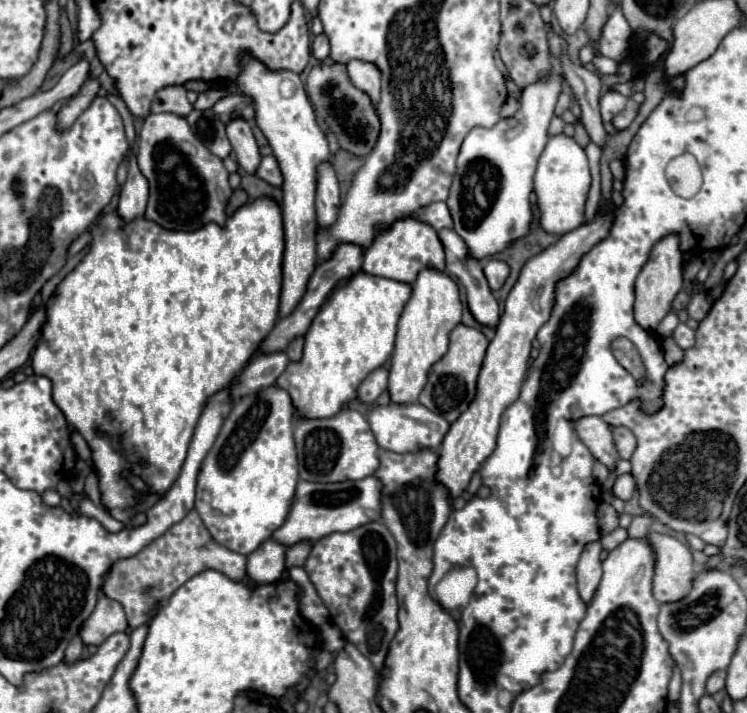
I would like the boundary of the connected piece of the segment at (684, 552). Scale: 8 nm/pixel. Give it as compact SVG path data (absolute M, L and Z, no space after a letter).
M649 533L647 541L655 553L655 575L653 575L655 599L659 603L669 603L687 597L695 579L689 545L663 533Z

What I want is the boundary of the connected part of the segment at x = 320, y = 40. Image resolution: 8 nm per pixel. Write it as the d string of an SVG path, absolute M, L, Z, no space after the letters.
M321 33L321 35L315 37L315 41L313 41L313 55L319 61L323 61L329 55L329 39L327 39L327 35Z

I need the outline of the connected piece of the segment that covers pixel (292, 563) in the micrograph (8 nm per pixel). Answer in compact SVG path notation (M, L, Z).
M297 543L297 545L289 547L287 555L285 555L285 567L287 569L291 569L291 567L303 567L305 561L307 561L309 549L311 549L311 543Z

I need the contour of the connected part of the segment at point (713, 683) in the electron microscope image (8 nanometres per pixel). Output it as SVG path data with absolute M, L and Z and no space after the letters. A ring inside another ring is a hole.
M715 671L715 673L707 679L707 693L713 695L713 693L721 691L721 689L725 687L725 677L727 677L725 671Z

